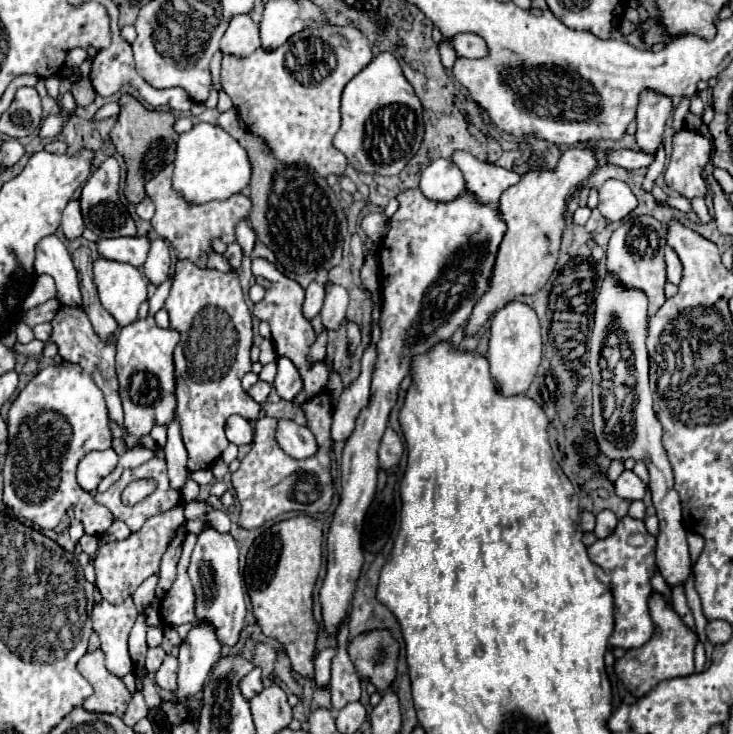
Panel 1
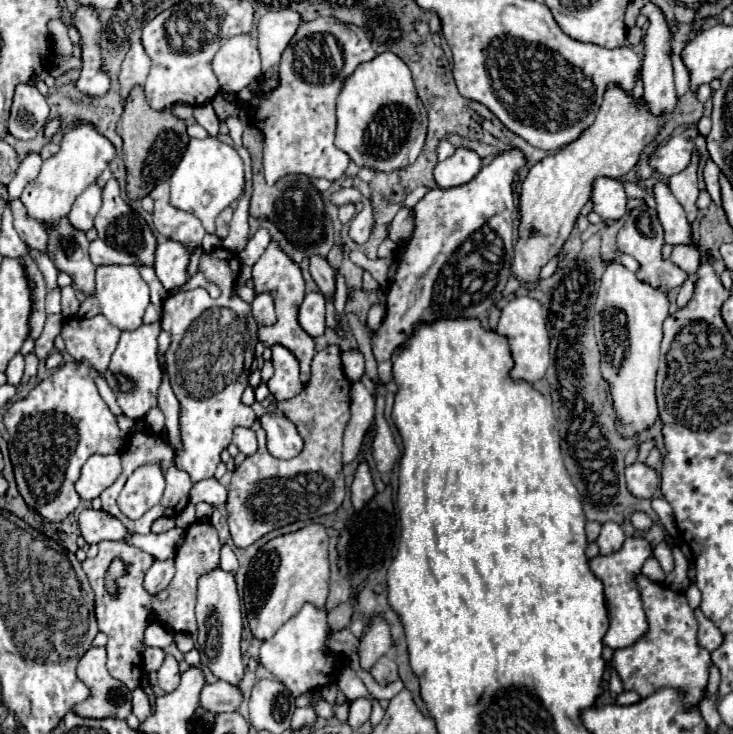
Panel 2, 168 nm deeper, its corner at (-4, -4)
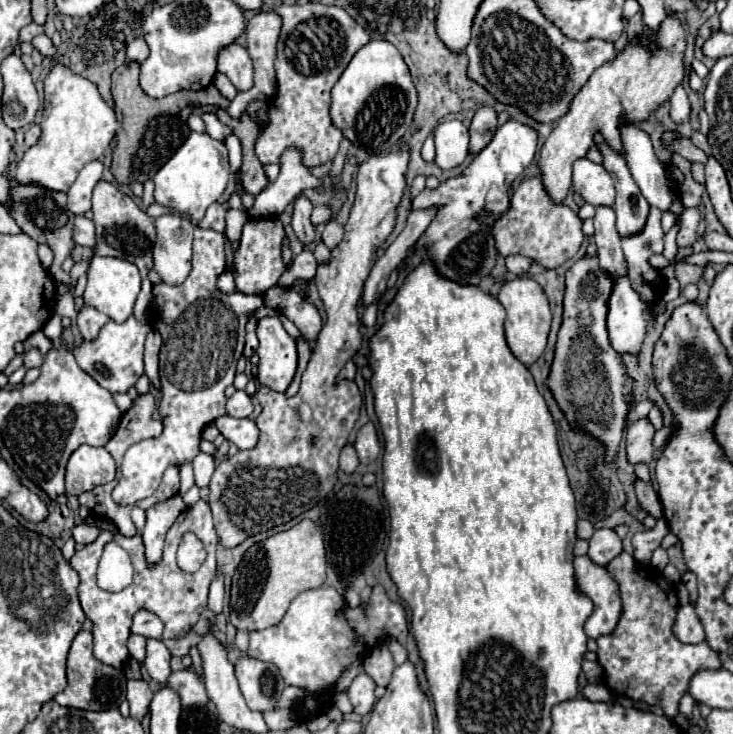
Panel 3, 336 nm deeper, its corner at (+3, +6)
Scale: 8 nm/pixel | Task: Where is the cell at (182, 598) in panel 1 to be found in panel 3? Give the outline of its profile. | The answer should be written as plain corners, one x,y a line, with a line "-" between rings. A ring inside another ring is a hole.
205,500
195,502
193,506
189,506
171,526
167,538
165,538
165,548
163,548
163,558
159,564
151,566
145,560
145,548
140,535
136,534
133,538
125,538
119,532
111,532
111,530
103,530
99,534
99,538
87,546
83,546
79,552
73,554
71,558
71,566
77,570
79,574
79,602
81,608
85,612
85,616
93,622
93,654
97,660
101,660
103,664
109,664
117,670
123,668
125,660
129,658
127,654
127,638
131,634
131,622
133,622
133,614
141,608
147,608
151,612
155,612
163,624
165,624
165,632
163,632
163,640
165,638
183,638
199,620
201,612
207,610
207,594
209,594
209,584
215,578
217,570
215,570
215,546
217,546
217,534
213,528
213,520
211,520
211,510
207,506
-
185,532
193,532
207,550
207,558
201,564
201,568
193,574
179,570
177,560
175,560
175,552
177,546
183,538
-
107,542
115,542
121,548
125,548
131,556
133,568
135,568
135,576
131,586
127,586
125,590
113,594
113,592
105,592
97,586
95,580
95,572
97,572
97,564
103,552
103,546

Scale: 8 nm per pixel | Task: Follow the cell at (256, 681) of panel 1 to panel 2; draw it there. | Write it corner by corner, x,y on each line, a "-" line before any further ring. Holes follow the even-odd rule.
218,680
216,684
206,684
200,696
200,706
212,714
232,712
242,704
242,690
236,684
228,684

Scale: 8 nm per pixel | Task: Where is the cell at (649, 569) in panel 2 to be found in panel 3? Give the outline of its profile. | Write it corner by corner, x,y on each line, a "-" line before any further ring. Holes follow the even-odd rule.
659,518
655,528
635,534
635,536
633,536
633,548
635,548
635,554
633,554
633,556
635,556
635,560
637,560
637,562
643,562
643,564
649,564
653,550
661,546
661,540
663,540
663,536
665,536
667,532
669,532
667,522
665,522
663,518

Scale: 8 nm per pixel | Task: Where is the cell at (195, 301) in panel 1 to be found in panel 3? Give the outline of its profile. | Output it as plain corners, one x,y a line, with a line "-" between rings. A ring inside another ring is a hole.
195,230
193,240
193,270
187,276
187,280
179,286
169,284
155,284
153,286
153,298
151,298
151,324
159,334
163,336
163,348
161,356
167,356
163,364
159,364
159,378
161,378
161,402
159,402
159,414
163,418
163,432
157,438
147,438
137,444
133,444
121,462
121,480
113,488
113,500
121,506
135,504
147,496
151,496
169,464
183,464
193,462
193,458
199,454
199,440
201,432
207,424
217,420
225,414
225,388
233,384
237,360
243,352
245,342
245,324
247,316
263,306
263,296
259,294
221,294
215,288
215,282
219,274
225,270
225,236
215,230

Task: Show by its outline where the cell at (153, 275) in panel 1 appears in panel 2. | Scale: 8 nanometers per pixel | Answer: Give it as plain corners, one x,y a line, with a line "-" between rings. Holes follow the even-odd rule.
164,240
158,244
154,270
156,270
156,276
166,290
172,290
172,288
186,284
188,258
190,258
190,254
186,252
186,248
174,240

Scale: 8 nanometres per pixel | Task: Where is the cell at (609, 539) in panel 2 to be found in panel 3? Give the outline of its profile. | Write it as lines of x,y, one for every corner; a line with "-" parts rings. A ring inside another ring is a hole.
603,528
603,530
595,530
595,534
591,536
587,556
589,556
595,564
605,566
605,564
609,564
615,556
619,556
621,552
623,552
623,548
621,548
619,536
617,536
613,530

